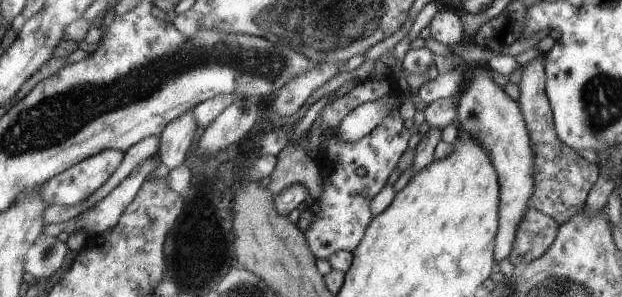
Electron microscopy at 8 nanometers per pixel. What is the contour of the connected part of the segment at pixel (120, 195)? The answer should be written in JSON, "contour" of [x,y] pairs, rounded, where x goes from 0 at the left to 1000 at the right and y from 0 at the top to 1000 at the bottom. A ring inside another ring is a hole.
{"contour":[[[254,515],[249,522],[243,522],[243,529],[236,529],[236,535],[230,535],[230,542],[223,542],[214,569],[211,569],[211,582],[204,589],[204,596],[198,596],[196,609],[162,670],[153,690],[153,697],[146,697],[146,704],[140,704],[137,714],[130,717],[130,724],[124,724],[122,731],[114,731],[109,744],[96,747],[92,754],[76,754],[76,764],[69,771],[68,791],[79,791],[79,798],[92,798],[96,781],[105,781],[109,795],[117,785],[117,778],[124,778],[124,771],[133,771],[141,798],[141,805],[162,791],[162,785],[169,785],[172,771],[178,771],[185,751],[188,751],[195,717],[198,717],[198,704],[212,677],[214,663],[220,657],[220,643],[223,643],[223,630],[227,630],[227,616],[233,606],[233,596],[249,569],[256,556],[256,529]]]}

